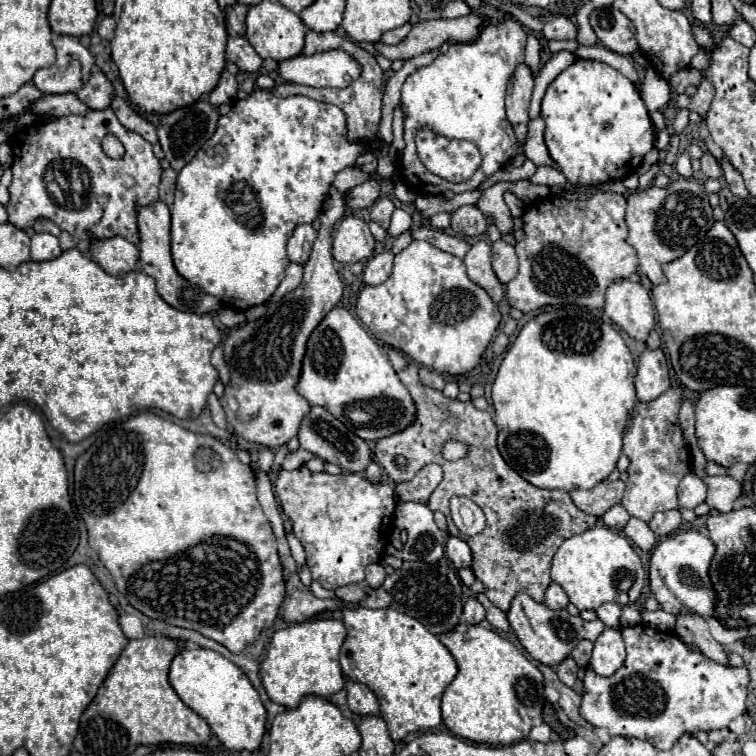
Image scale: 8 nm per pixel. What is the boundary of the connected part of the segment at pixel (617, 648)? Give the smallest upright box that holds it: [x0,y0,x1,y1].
[588,628,626,676]

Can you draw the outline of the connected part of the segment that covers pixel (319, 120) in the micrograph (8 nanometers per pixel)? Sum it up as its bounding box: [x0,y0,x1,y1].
[170,88,368,310]

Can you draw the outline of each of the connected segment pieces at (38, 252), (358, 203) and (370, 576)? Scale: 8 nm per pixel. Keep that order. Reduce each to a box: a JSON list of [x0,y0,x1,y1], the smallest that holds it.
[[30,234,62,262],[348,178,380,210],[366,564,386,588]]

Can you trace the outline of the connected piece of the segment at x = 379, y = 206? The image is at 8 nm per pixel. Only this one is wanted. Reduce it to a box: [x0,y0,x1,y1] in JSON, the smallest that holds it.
[370,198,396,230]

